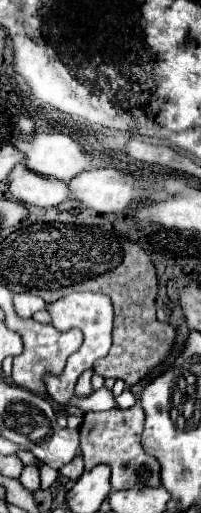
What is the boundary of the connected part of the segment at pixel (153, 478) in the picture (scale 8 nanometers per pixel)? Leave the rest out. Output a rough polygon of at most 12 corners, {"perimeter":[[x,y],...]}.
{"perimeter":[[145,412],[83,414],[85,470],[111,468],[113,490],[161,486],[141,446]]}

